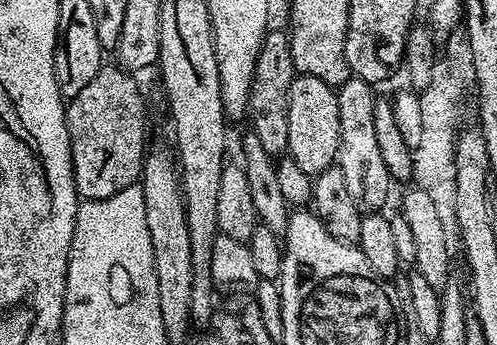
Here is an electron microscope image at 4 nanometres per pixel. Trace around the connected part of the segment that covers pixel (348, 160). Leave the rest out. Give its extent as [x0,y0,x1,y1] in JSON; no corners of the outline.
[335,75,391,214]

